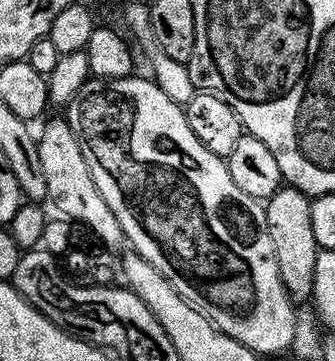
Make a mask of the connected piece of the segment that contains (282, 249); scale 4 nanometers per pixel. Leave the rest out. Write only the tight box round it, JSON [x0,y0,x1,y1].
[264,184,318,303]

